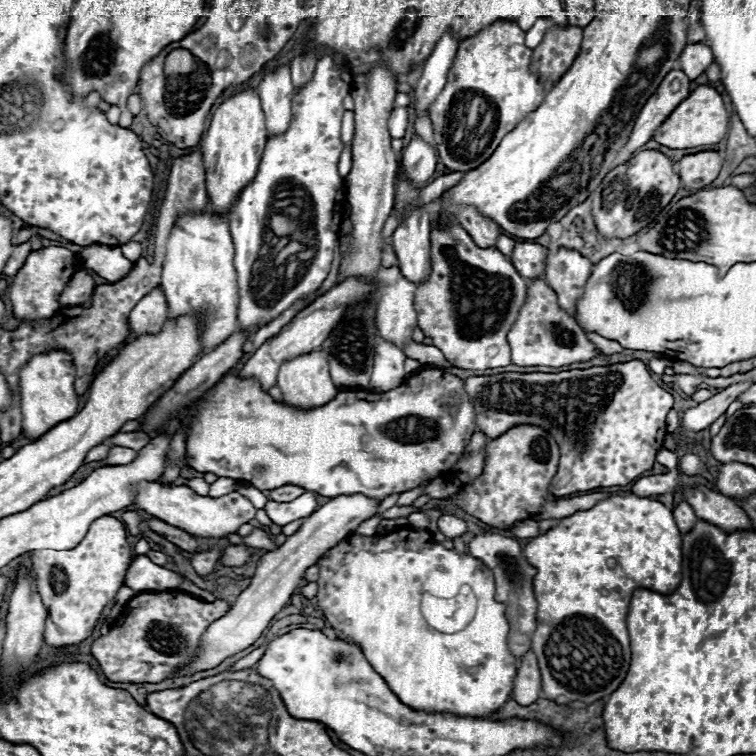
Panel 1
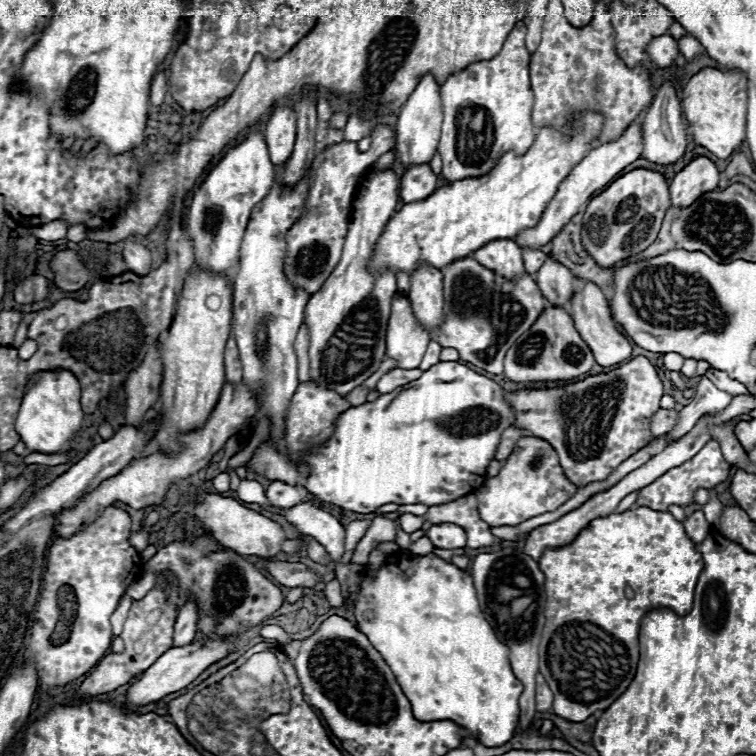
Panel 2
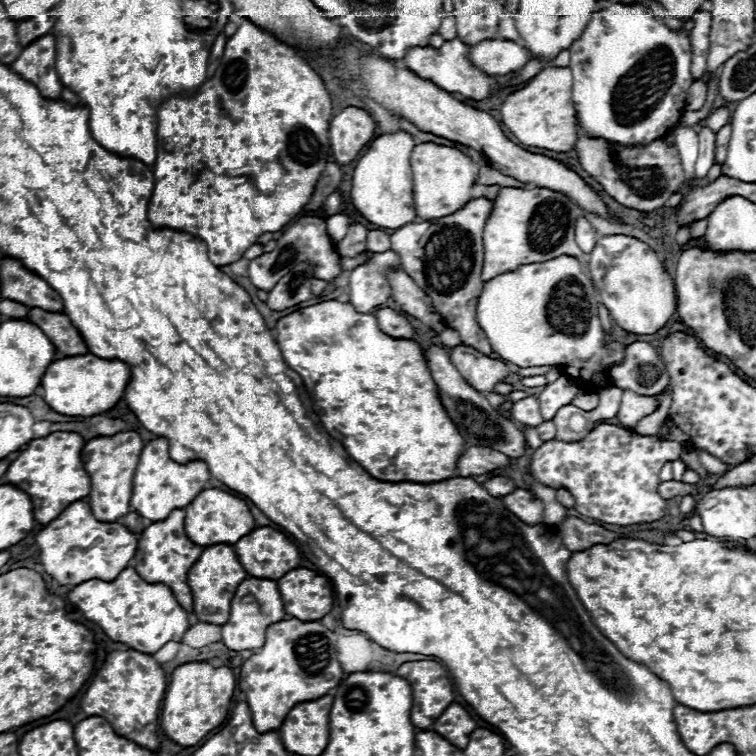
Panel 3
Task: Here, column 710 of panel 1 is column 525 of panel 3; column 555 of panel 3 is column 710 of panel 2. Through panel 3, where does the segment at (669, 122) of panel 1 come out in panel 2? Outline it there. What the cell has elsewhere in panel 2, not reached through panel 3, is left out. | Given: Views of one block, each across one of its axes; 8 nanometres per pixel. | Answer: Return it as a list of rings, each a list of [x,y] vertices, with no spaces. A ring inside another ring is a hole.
[[[702,68],[682,88],[682,112],[688,120],[692,140],[708,148],[718,158],[730,158],[746,138],[746,78],[742,72],[720,72],[716,68]]]

